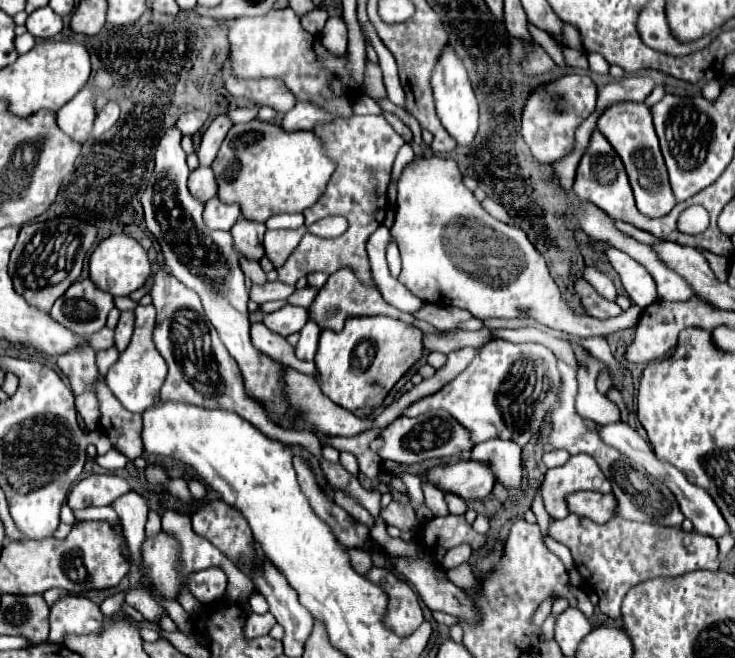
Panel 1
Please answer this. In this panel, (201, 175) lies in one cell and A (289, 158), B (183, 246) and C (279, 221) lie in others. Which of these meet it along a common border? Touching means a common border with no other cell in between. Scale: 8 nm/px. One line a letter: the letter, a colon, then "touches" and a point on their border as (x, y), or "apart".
A: touches (215, 180)
B: touches (191, 193)
C: apart

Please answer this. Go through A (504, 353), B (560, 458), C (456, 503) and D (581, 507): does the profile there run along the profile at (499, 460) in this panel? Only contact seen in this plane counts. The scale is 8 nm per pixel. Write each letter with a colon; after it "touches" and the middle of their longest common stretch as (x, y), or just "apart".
A: touches (501, 439)
B: apart
C: apart
D: apart

